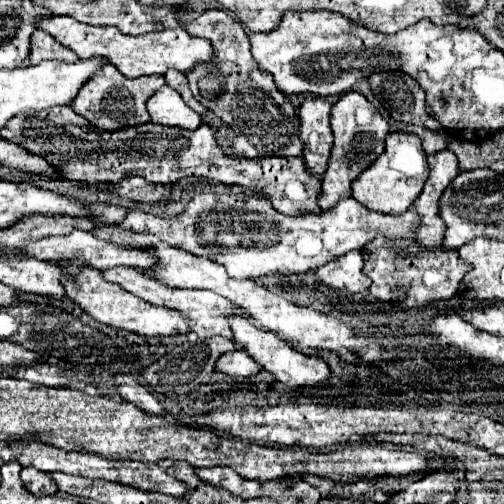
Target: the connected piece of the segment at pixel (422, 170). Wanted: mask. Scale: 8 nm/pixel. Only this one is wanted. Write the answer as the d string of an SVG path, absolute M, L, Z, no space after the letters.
M392 132L386 136L386 150L374 160L368 170L364 170L354 182L352 182L352 196L366 204L366 208L376 212L388 212L388 214L402 214L410 208L410 204L418 198L418 194L424 188L424 182L428 178L428 162L426 152L422 150L422 142L414 134L404 132Z

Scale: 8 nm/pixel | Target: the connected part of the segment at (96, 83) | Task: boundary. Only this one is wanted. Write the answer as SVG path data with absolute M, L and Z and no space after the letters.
M104 64L78 92L76 100L70 104L72 110L80 116L84 116L94 128L102 128L106 132L114 132L120 128L128 126L138 126L150 122L148 110L146 110L146 100L164 86L164 76L140 76L140 78L126 78L122 76L116 66Z

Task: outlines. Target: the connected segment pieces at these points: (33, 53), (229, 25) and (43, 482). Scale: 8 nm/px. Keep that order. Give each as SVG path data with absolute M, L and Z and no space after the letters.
M34 30L30 38L30 64L36 66L42 60L60 60L60 62L76 62L78 56L64 48L60 42L52 40L52 36L42 30Z
M206 10L194 22L190 22L186 30L192 36L212 42L214 56L210 64L214 66L194 66L186 72L186 78L194 98L238 134L238 146L234 146L234 154L242 158L302 156L302 142L298 136L300 120L296 110L290 100L274 86L272 76L254 62L250 54L250 40L240 22L228 16L228 12Z
M32 466L22 468L20 476L22 476L22 482L24 482L26 490L34 496L46 496L46 494L56 494L58 492L58 486L52 480L52 476L46 474L46 472L40 472L38 468L32 468Z

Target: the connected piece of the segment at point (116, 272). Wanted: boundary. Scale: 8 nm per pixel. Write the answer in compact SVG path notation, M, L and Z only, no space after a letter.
M116 266L116 268L108 268L104 270L104 278L108 282L114 282L118 286L122 286L124 290L132 292L134 296L150 302L150 304L156 304L156 306L162 306L162 308L170 308L170 310L178 310L184 318L188 318L188 328L190 332L194 332L200 340L206 340L206 338L212 338L212 336L224 336L228 340L234 340L232 336L232 328L228 324L228 318L230 316L244 316L246 320L250 320L256 328L262 330L262 326L256 324L256 320L252 320L248 316L248 312L244 308L238 308L236 304L228 302L226 298L214 294L214 292L208 292L208 290L180 290L180 288L168 288L166 284L160 284L158 280L148 280L148 276L140 276L140 270L136 268L128 268L128 266Z

